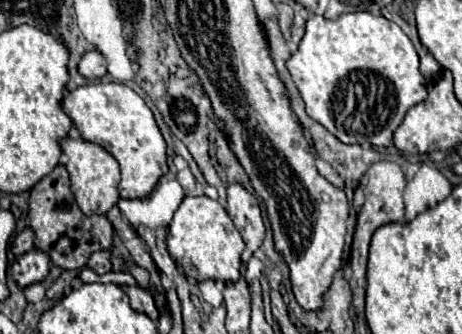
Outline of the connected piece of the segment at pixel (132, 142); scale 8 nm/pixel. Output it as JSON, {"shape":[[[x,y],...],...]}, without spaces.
{"shape":[[[89,83],[67,93],[65,113],[73,119],[85,141],[107,149],[121,165],[119,193],[123,199],[145,199],[157,181],[167,175],[167,143],[145,101],[123,83]]]}

